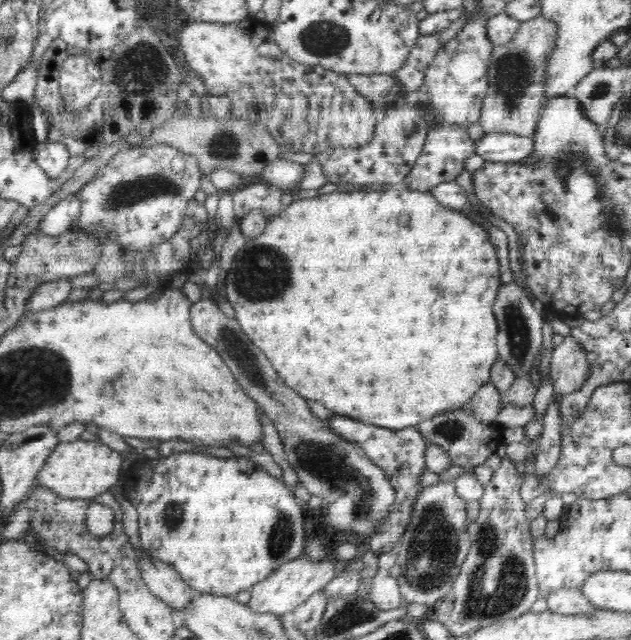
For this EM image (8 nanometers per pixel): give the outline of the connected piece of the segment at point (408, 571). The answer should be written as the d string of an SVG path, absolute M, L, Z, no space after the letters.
M440 481L424 487L418 494L410 524L401 538L402 546L397 554L397 561L402 569L397 578L402 601L434 606L450 593L471 545L466 503L458 496L454 481Z

